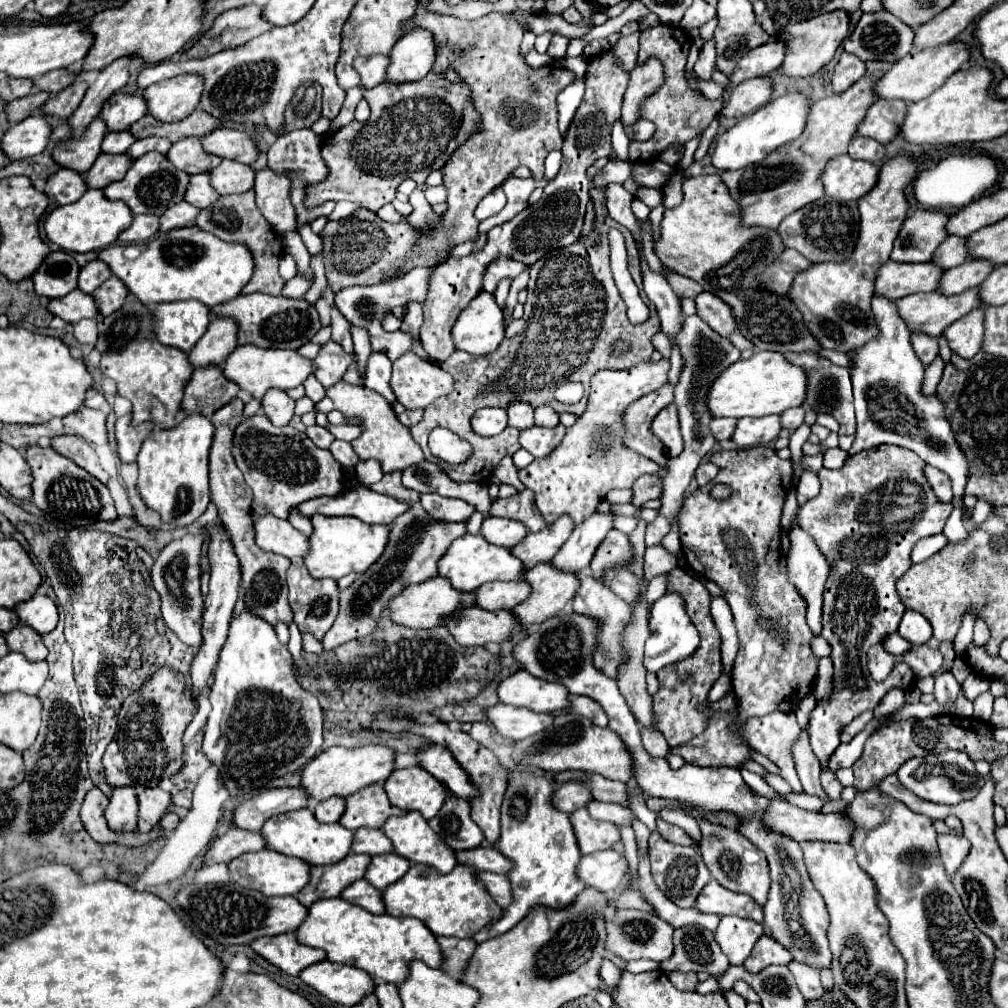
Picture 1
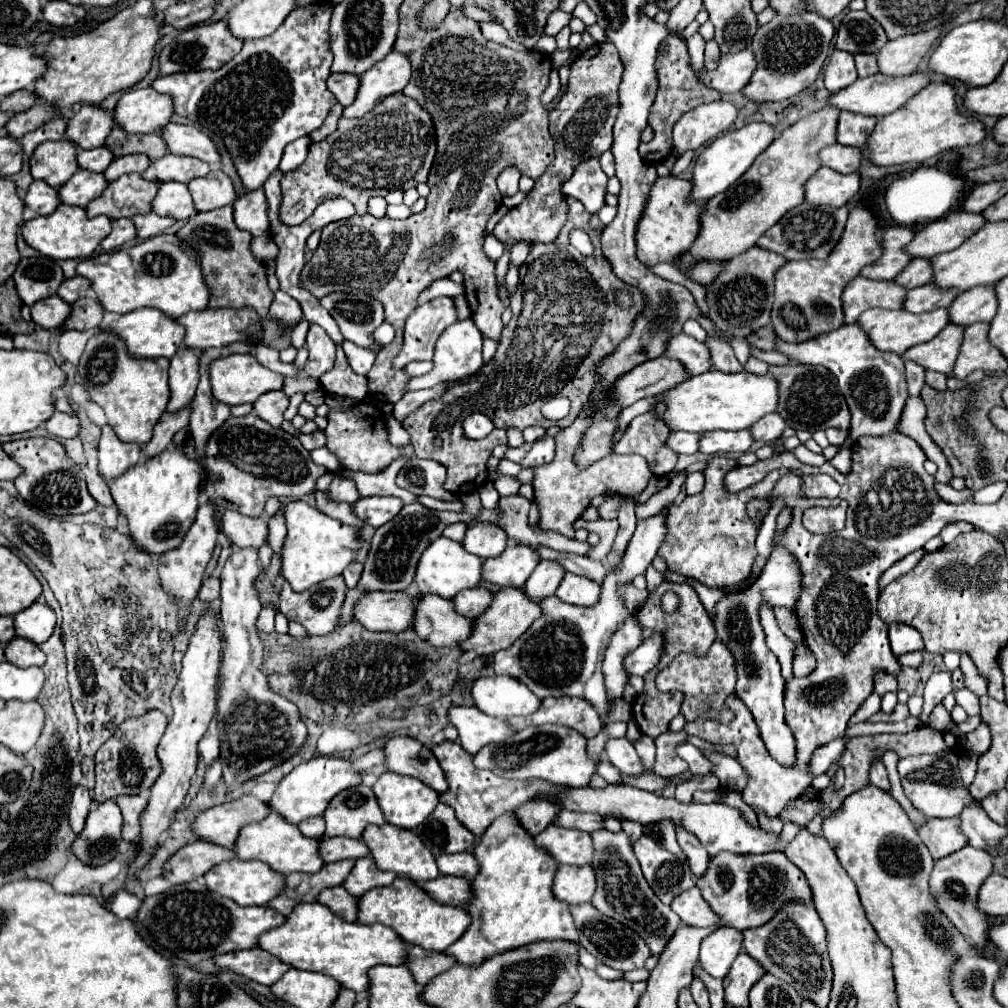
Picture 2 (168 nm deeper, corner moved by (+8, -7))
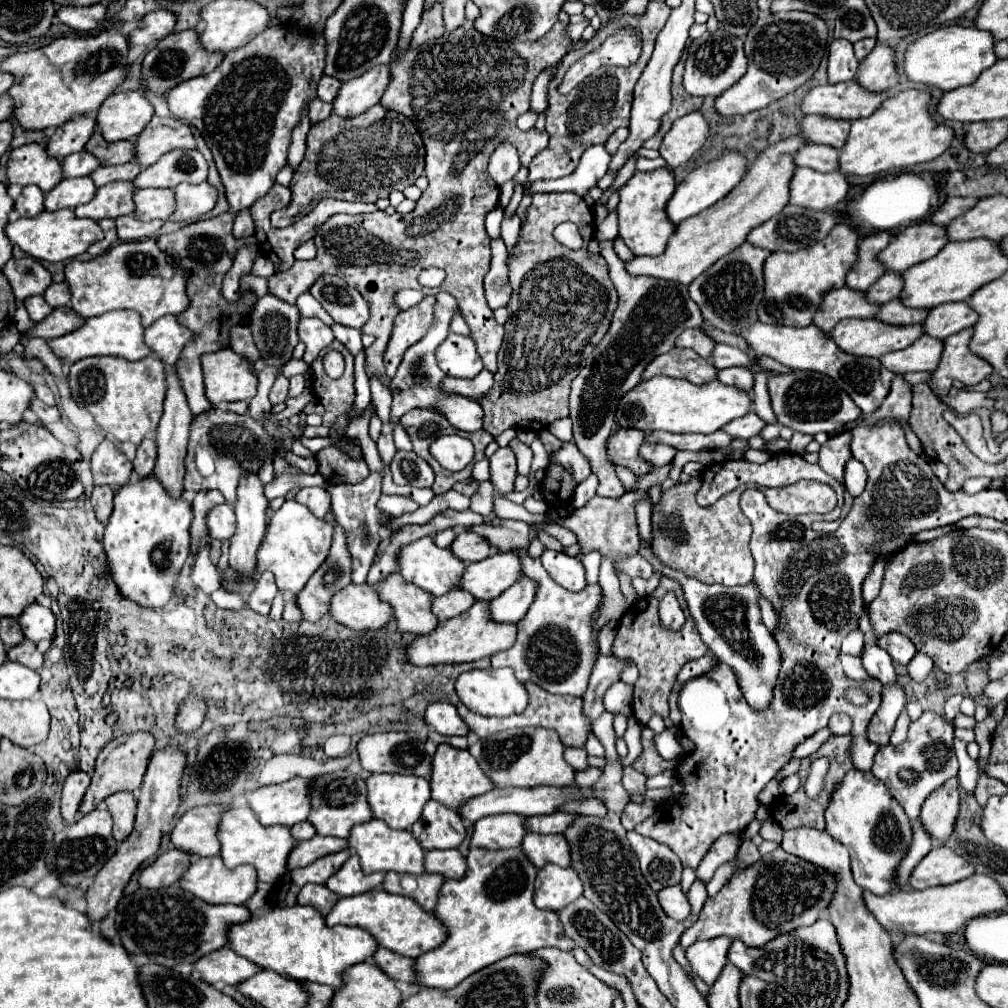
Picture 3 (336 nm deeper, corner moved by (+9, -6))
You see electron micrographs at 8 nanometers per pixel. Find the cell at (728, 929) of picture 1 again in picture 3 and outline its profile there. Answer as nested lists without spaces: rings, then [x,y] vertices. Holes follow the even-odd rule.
[[[716,937],[708,941],[696,941],[692,947],[686,949],[686,957],[692,965],[692,971],[708,985],[712,985],[718,979],[720,971],[728,963],[730,943],[732,939],[728,937]]]

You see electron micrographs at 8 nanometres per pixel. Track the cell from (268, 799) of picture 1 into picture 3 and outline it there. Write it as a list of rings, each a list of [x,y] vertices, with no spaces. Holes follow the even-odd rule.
[[[204,805],[190,809],[184,813],[172,835],[170,841],[192,855],[198,857],[214,857],[220,854],[220,841],[216,839],[216,827],[220,827],[220,815],[228,807],[216,807],[216,805]]]

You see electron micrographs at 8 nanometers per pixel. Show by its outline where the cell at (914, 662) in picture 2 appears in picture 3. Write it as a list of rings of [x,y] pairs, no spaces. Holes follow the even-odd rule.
[[[916,653],[912,657],[912,663],[908,663],[908,675],[914,679],[914,681],[924,681],[926,675],[932,671],[932,659],[928,659],[928,655],[924,653]]]

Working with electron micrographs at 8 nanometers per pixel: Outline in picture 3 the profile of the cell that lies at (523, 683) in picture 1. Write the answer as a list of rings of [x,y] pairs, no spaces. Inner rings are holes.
[[[510,667],[504,669],[474,669],[468,673],[462,673],[456,681],[456,693],[460,701],[472,711],[488,717],[506,717],[516,715],[524,711],[528,705],[528,691],[526,687],[516,679],[514,671]]]

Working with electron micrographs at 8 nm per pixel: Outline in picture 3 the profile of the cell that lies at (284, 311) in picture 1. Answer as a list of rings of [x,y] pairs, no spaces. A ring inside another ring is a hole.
[[[164,315],[146,329],[144,337],[146,343],[152,347],[152,351],[166,365],[174,365],[176,359],[180,359],[180,351],[184,349],[184,343],[192,341],[192,331],[182,327],[176,315]]]

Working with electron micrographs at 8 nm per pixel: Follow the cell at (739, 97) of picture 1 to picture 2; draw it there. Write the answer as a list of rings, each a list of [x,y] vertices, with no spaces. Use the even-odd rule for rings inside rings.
[[[723,100],[685,112],[673,128],[673,154],[681,156],[687,150],[697,150],[699,146],[715,140],[733,126],[735,118],[737,108]]]

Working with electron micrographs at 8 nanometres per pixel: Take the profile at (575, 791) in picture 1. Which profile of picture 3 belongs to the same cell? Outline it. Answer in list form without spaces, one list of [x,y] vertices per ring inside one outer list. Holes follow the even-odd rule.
[[[504,813],[504,815],[488,815],[474,823],[474,835],[470,847],[488,847],[488,849],[504,849],[518,847],[528,833],[524,823],[526,815]]]

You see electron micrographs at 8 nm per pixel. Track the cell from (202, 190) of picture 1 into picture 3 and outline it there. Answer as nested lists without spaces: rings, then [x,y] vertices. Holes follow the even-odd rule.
[[[138,189],[136,191],[136,217],[142,221],[162,219],[166,221],[176,211],[176,199],[172,189]]]

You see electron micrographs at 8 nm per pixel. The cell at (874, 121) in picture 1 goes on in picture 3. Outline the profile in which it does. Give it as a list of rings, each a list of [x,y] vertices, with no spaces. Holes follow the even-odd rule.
[[[806,115],[802,119],[802,131],[812,143],[832,145],[836,149],[844,147],[844,139],[848,139],[850,121],[840,123],[840,119],[820,119],[820,115]]]

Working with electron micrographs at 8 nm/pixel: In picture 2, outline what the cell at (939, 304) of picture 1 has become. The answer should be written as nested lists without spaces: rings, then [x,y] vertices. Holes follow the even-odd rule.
[[[873,308],[873,310],[865,310],[859,318],[857,318],[861,330],[867,334],[869,342],[883,350],[883,352],[895,352],[895,354],[903,354],[905,350],[909,350],[911,346],[917,346],[921,342],[929,342],[937,332],[941,332],[941,328],[947,326],[949,316],[945,308],[933,310],[933,312],[925,312],[921,316],[913,316],[911,312],[905,312],[903,308],[899,310],[883,310],[883,308]]]

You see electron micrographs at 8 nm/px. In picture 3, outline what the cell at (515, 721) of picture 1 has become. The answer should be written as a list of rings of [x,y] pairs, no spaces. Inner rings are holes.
[[[432,703],[426,709],[426,723],[442,735],[462,735],[468,737],[468,725],[460,719],[460,713],[450,703]]]

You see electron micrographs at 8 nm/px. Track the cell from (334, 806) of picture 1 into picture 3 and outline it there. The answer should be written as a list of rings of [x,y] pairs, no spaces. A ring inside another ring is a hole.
[[[302,821],[302,823],[292,825],[290,831],[292,831],[292,837],[294,837],[296,841],[306,841],[306,839],[312,839],[312,837],[316,835],[316,829],[314,829],[312,823],[308,823],[308,821]]]

